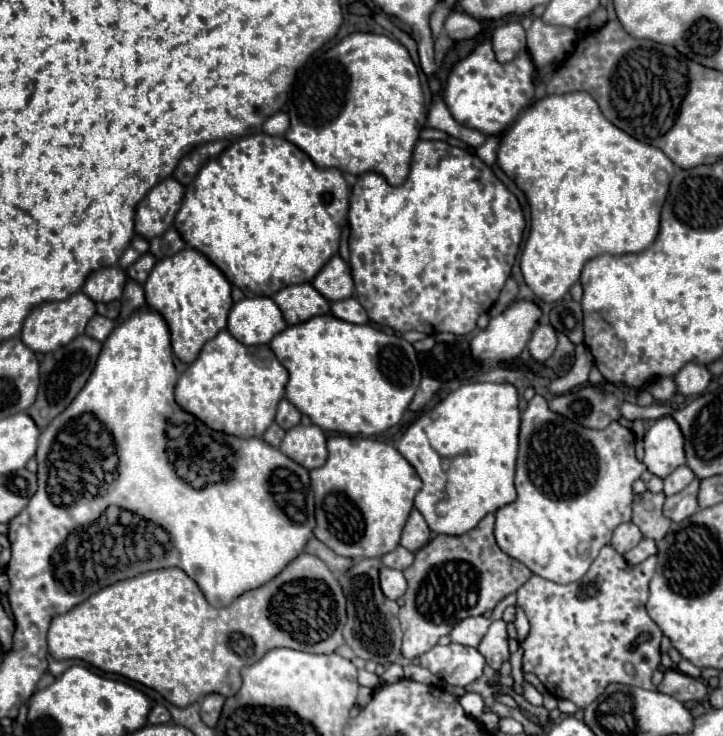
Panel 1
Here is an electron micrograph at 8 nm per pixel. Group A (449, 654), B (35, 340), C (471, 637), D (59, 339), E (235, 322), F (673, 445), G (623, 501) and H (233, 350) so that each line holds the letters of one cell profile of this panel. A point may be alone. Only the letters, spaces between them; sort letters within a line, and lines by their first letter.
A
B D
C
E
F
G
H

